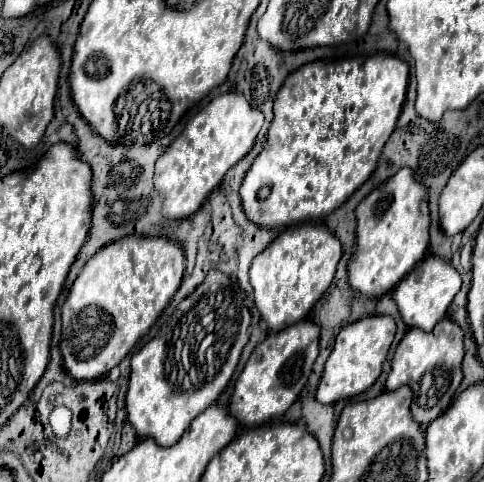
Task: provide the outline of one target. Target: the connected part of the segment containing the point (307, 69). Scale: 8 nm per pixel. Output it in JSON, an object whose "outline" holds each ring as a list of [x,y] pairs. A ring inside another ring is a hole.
{"outline":[[[373,54],[369,58],[354,57],[338,61],[317,60],[303,64],[295,72],[291,72],[287,76],[287,80],[283,82],[281,90],[277,92],[277,98],[275,98],[275,104],[273,104],[275,118],[273,118],[273,122],[269,126],[265,148],[259,152],[259,156],[253,162],[253,166],[245,174],[241,190],[239,190],[241,192],[241,204],[243,204],[243,210],[245,210],[245,216],[253,224],[259,224],[263,228],[267,228],[267,226],[279,228],[279,226],[289,226],[289,224],[297,224],[297,222],[319,222],[327,214],[331,214],[335,208],[339,208],[371,176],[371,172],[375,170],[375,164],[377,164],[377,160],[381,156],[381,150],[383,150],[385,142],[389,140],[389,136],[391,136],[391,132],[395,128],[395,122],[397,122],[397,118],[401,114],[401,108],[403,108],[403,102],[405,102],[405,92],[407,92],[407,78],[409,78],[409,66],[407,66],[407,62],[403,62],[401,58],[391,56],[391,54]],[[265,188],[267,188],[269,194],[261,196]]]}

